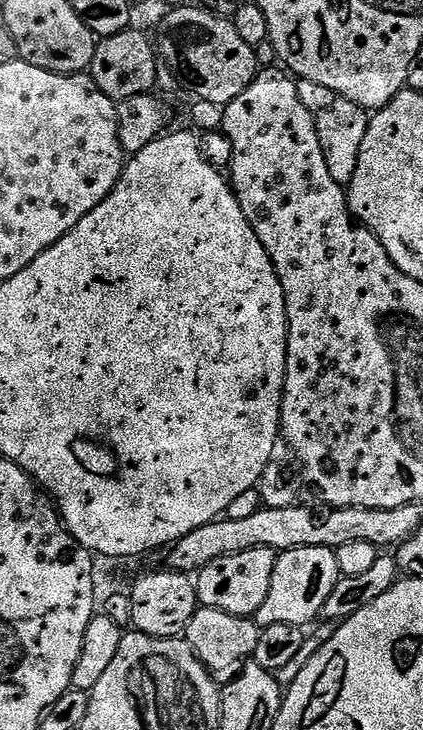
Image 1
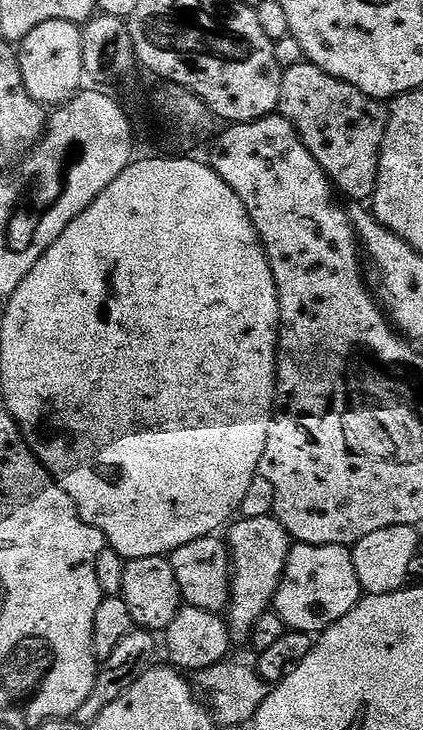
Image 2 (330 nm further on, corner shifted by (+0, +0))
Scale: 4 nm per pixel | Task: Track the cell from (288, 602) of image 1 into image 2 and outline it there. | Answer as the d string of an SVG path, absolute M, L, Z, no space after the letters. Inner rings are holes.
M293 543L274 601L274 611L285 629L309 634L325 632L334 626L334 622L346 618L346 614L350 614L350 610L354 610L361 599L352 554L345 545Z

